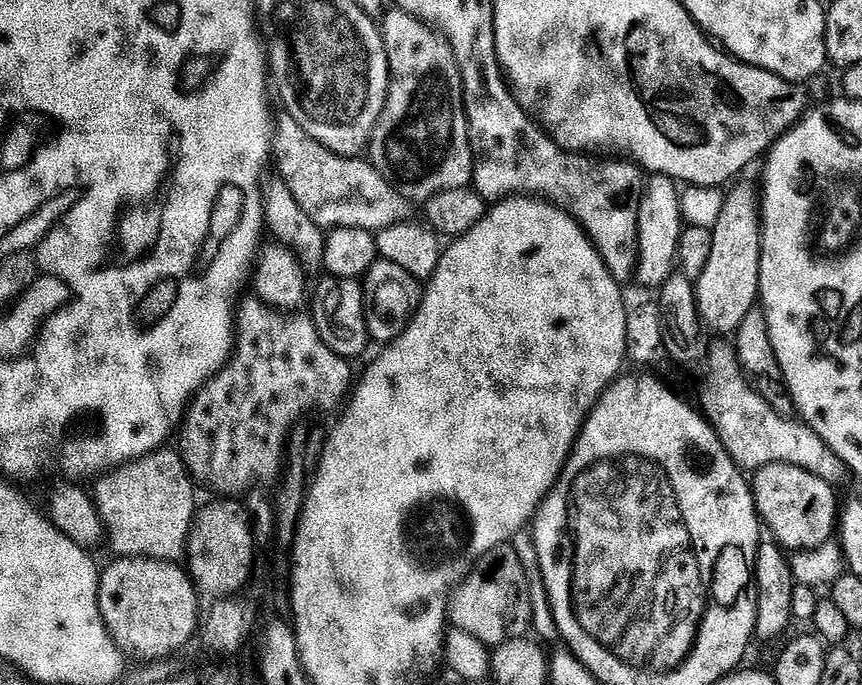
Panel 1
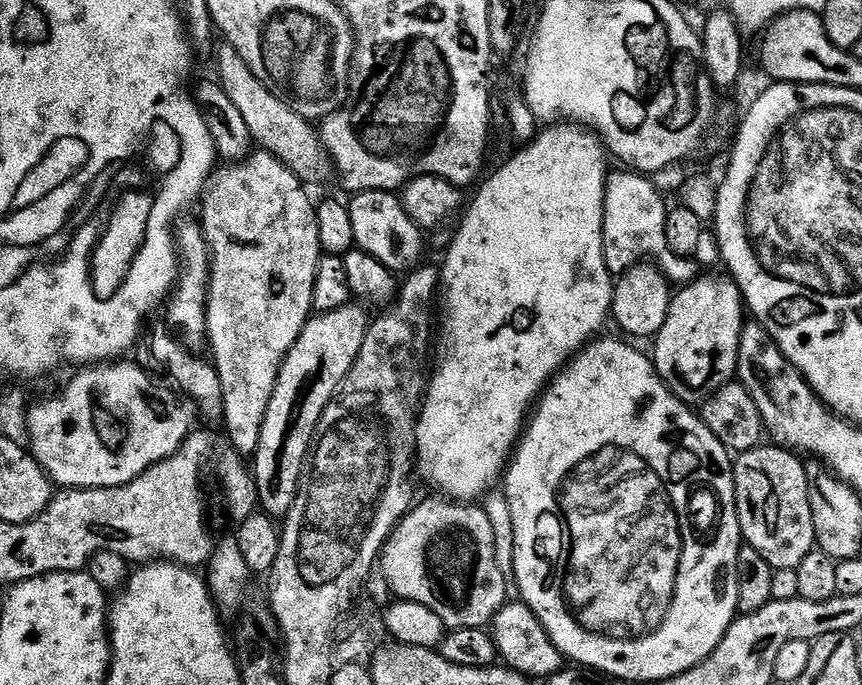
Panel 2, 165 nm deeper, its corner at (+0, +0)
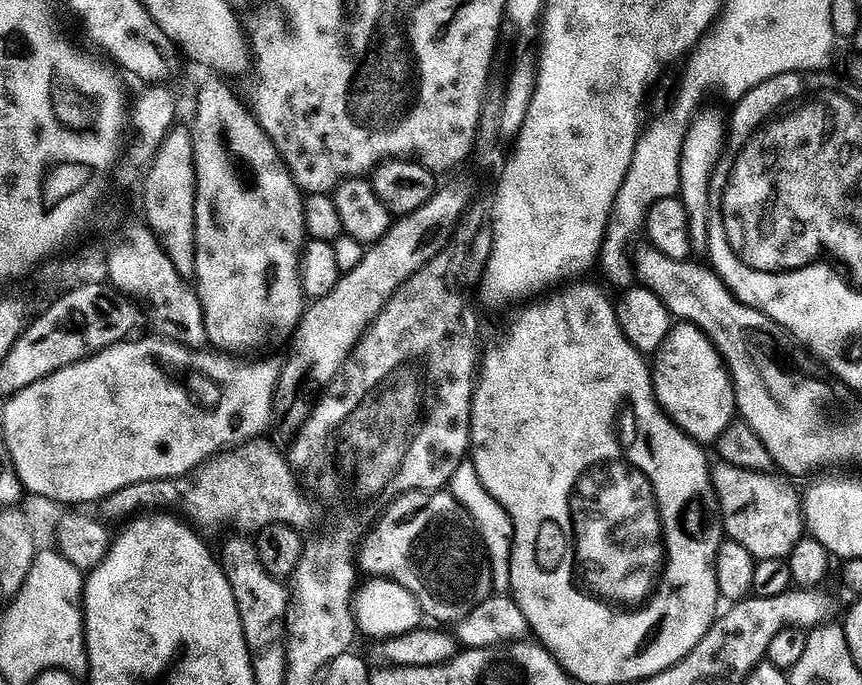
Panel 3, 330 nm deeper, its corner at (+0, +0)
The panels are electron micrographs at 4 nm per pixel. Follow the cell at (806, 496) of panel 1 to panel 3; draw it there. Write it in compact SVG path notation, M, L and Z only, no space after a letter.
M716 462L710 468L710 488L720 503L727 539L742 546L757 561L784 560L805 535L802 500L783 475L751 472Z

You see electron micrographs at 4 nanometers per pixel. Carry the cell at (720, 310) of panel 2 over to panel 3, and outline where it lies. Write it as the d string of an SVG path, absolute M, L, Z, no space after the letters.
M677 323L668 331L664 344L655 353L650 371L652 390L661 412L697 444L715 445L737 419L735 388L728 365L707 334L695 323Z

